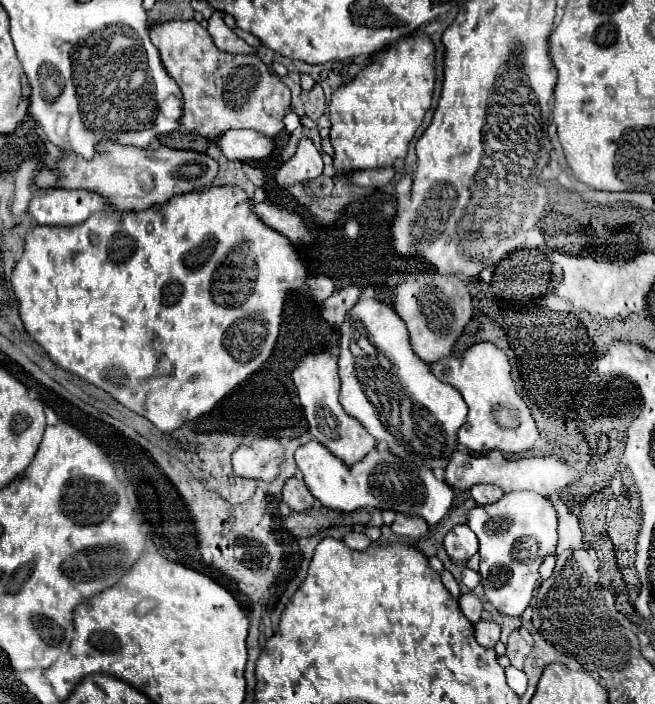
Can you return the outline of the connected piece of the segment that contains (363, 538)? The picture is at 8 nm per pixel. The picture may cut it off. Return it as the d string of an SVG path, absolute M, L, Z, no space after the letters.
M348 532L344 536L344 542L346 542L346 546L350 546L354 550L366 550L372 544L366 534L358 534L358 532Z

